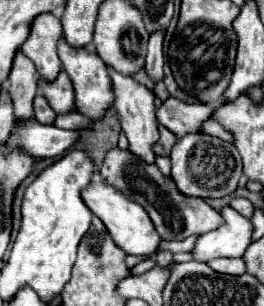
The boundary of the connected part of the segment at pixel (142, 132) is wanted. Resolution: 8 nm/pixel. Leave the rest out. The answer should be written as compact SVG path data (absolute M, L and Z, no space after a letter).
M108 68L112 82L114 82L114 106L120 114L120 122L122 122L122 130L130 142L128 152L134 152L134 156L138 156L138 160L142 162L154 162L154 150L152 146L158 142L158 120L156 120L156 106L154 106L154 94L138 84L132 76L124 76L120 72L116 72L114 68Z

